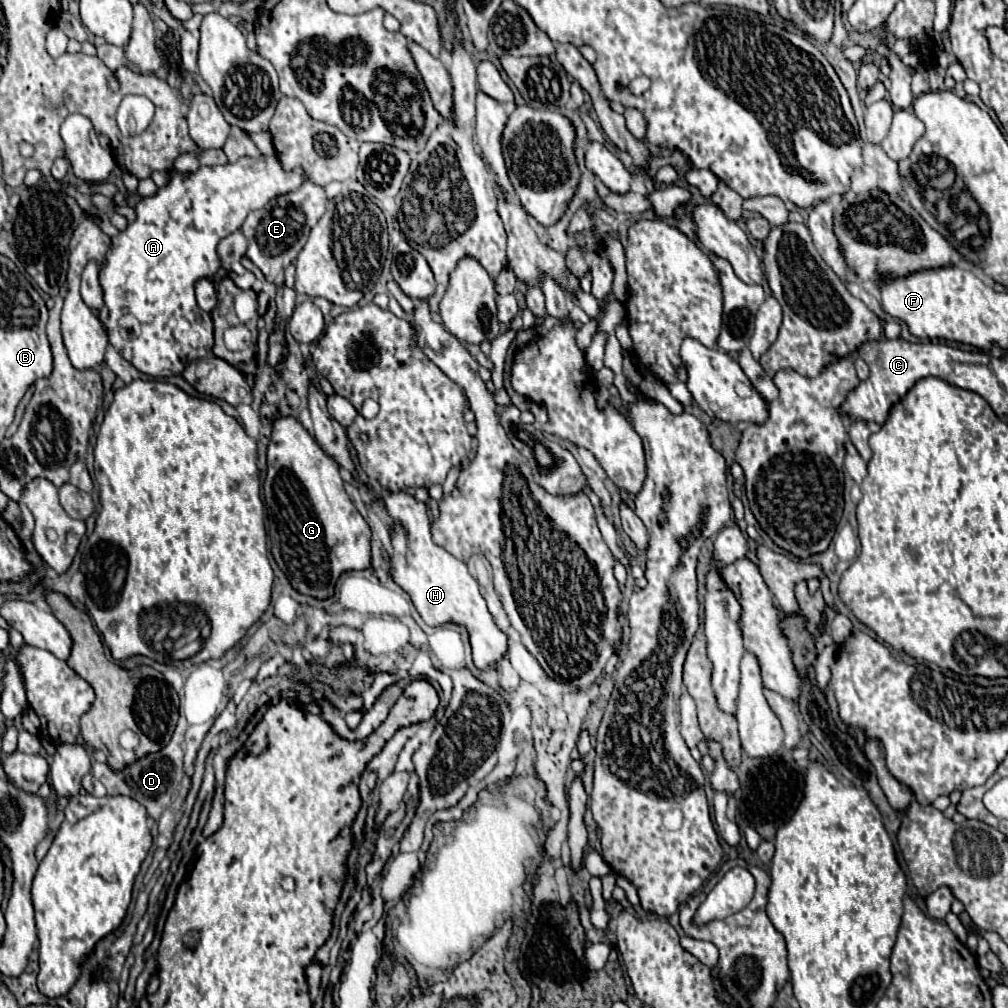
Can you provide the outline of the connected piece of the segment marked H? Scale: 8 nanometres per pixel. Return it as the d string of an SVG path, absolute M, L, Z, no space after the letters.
M368 488L372 500L382 500L388 514L394 518L396 528L392 532L392 578L398 586L402 586L416 610L420 612L422 620L428 626L442 626L442 624L458 624L468 630L470 646L472 646L472 660L478 670L488 670L492 664L498 664L508 654L508 636L496 626L492 614L486 608L486 600L482 598L476 580L470 576L464 562L454 558L442 546L436 546L430 538L430 516L428 508L422 502L416 502L412 494L406 492L378 492L376 488Z

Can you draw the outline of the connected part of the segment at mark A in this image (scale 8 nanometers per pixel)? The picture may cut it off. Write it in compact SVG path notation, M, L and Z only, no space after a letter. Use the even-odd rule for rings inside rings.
M276 156L260 158L240 158L234 164L222 166L200 166L196 172L182 174L170 170L170 180L166 186L158 188L154 196L146 196L136 206L136 222L128 224L116 238L106 256L106 264L100 268L100 284L104 288L104 308L100 310L100 322L108 330L108 340L116 352L128 360L140 372L152 378L180 376L188 362L200 360L212 352L214 346L214 326L210 314L198 308L194 298L194 284L202 278L212 278L222 262L216 246L222 238L236 232L250 210L264 208L270 198L278 194L292 192L306 182L302 170L284 172Z

